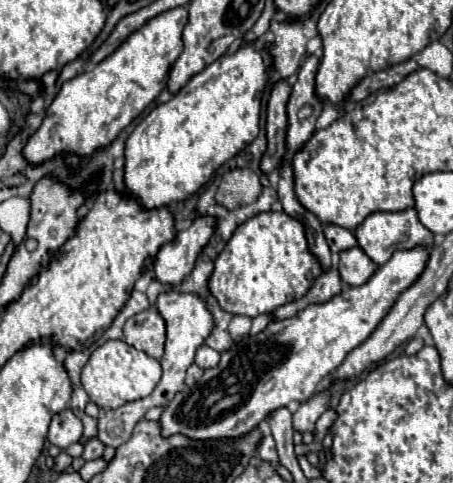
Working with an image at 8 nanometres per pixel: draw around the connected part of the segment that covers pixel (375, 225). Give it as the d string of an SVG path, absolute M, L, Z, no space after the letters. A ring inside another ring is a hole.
M407 208L401 212L375 212L355 230L355 236L357 236L357 244L361 246L361 250L379 266L385 264L389 260L389 256L393 256L393 252L397 252L397 250L409 250L409 248L417 248L417 246L423 246L423 248L435 246L433 232L429 232L419 222L415 208Z

